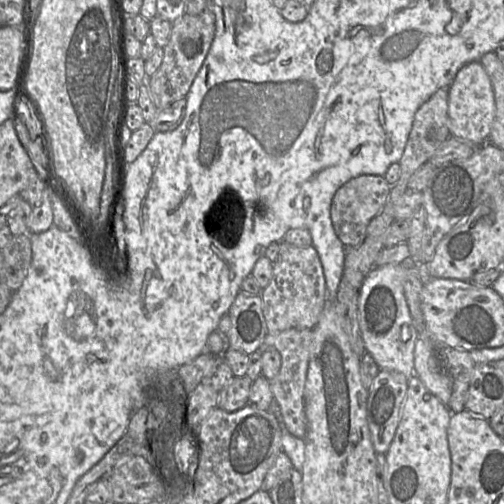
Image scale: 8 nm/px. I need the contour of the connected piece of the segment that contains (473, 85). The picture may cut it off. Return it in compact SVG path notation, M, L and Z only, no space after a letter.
M480 61L464 65L449 87L448 117L451 135L474 145L489 143L488 138L495 118L496 106L491 80Z

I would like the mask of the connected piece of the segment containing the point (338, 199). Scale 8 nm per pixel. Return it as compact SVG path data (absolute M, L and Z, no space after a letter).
M364 174L350 179L335 192L331 203L331 220L336 235L346 248L355 247L360 242L370 221L386 204L390 189L384 176Z

